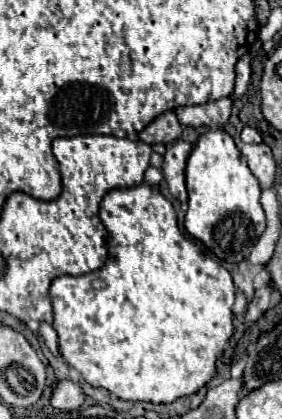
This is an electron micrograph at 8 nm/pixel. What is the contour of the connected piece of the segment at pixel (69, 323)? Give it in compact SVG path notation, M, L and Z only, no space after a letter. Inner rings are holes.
M140 183L136 187L128 187L128 189L108 191L100 203L100 219L108 231L108 259L102 267L102 275L100 275L100 269L90 271L86 275L78 275L78 277L62 275L62 277L56 277L50 285L50 297L52 297L52 307L54 307L52 327L58 333L58 345L62 345L62 357L66 359L66 363L72 369L76 369L84 377L86 383L90 383L92 387L102 387L102 389L114 393L122 401L172 403L184 395L196 393L200 387L204 387L216 375L216 361L222 355L224 347L228 345L228 341L234 333L230 307L234 305L236 287L232 283L230 273L214 257L210 257L208 251L204 251L192 239L182 235L182 231L178 229L176 211L172 209L172 203L158 189L154 189L146 183Z

